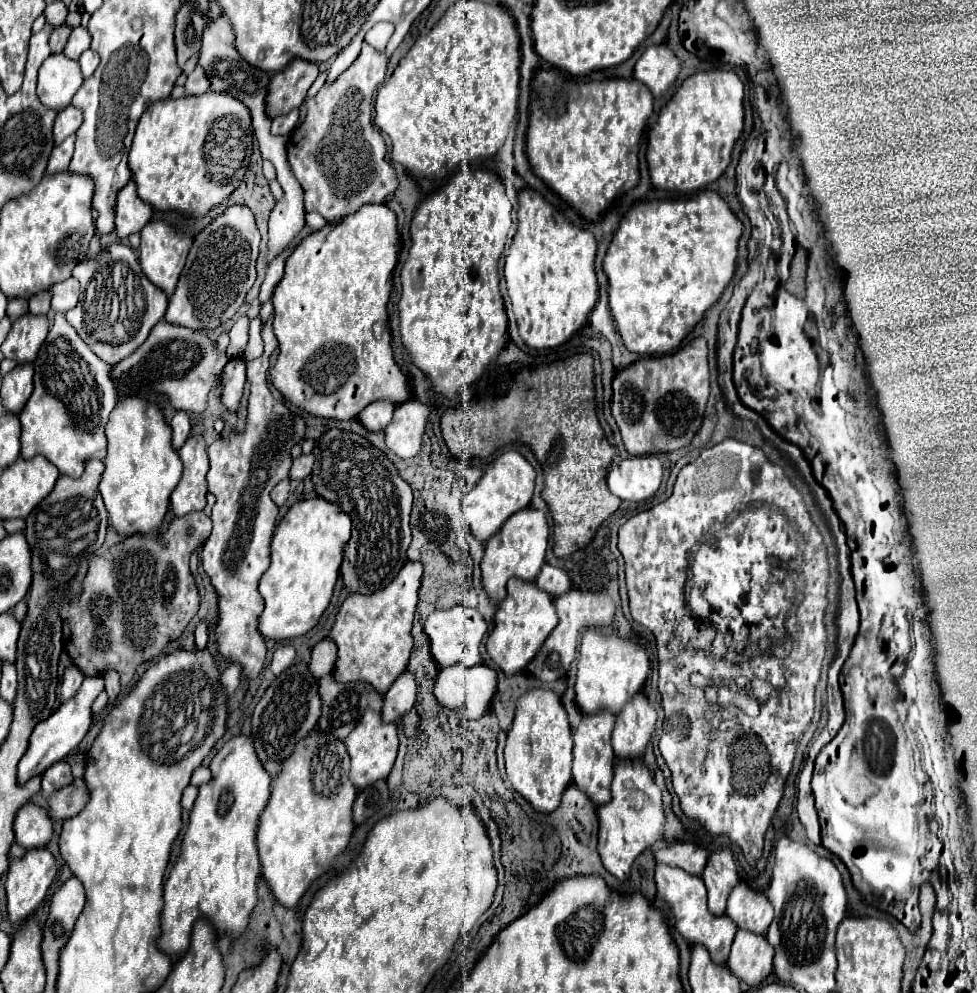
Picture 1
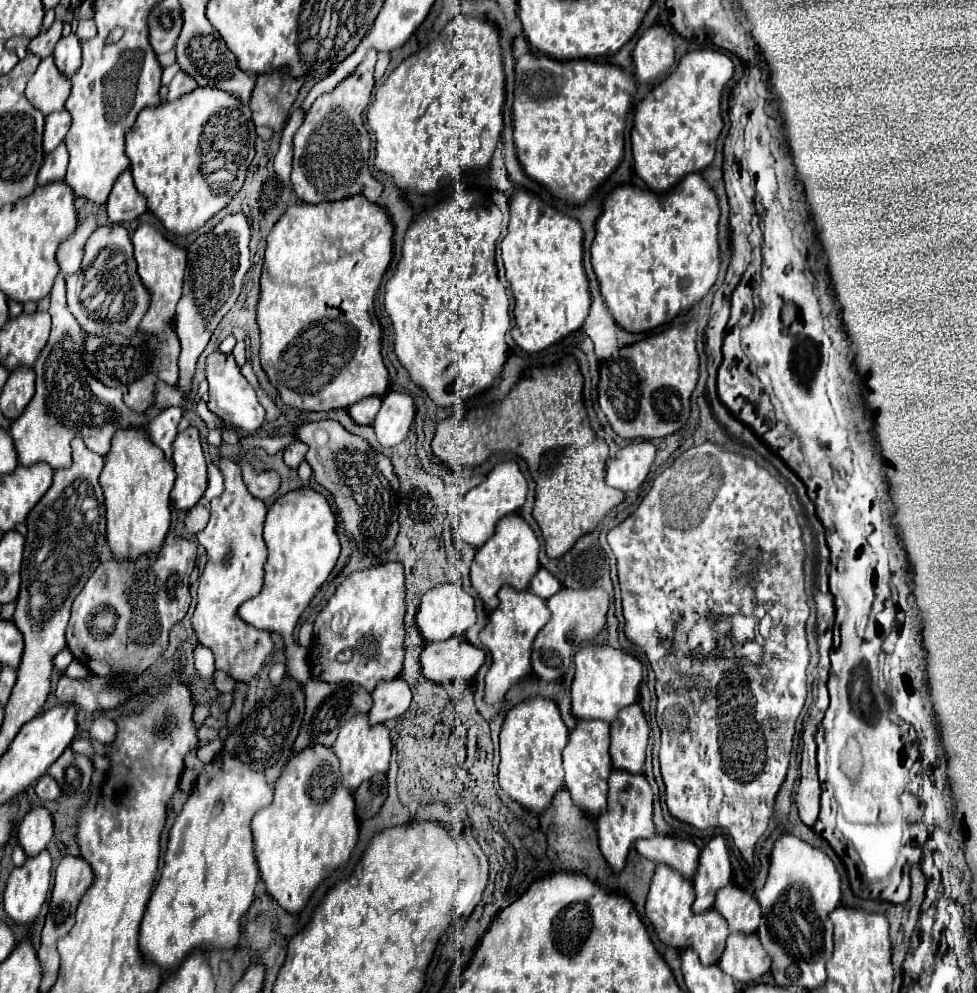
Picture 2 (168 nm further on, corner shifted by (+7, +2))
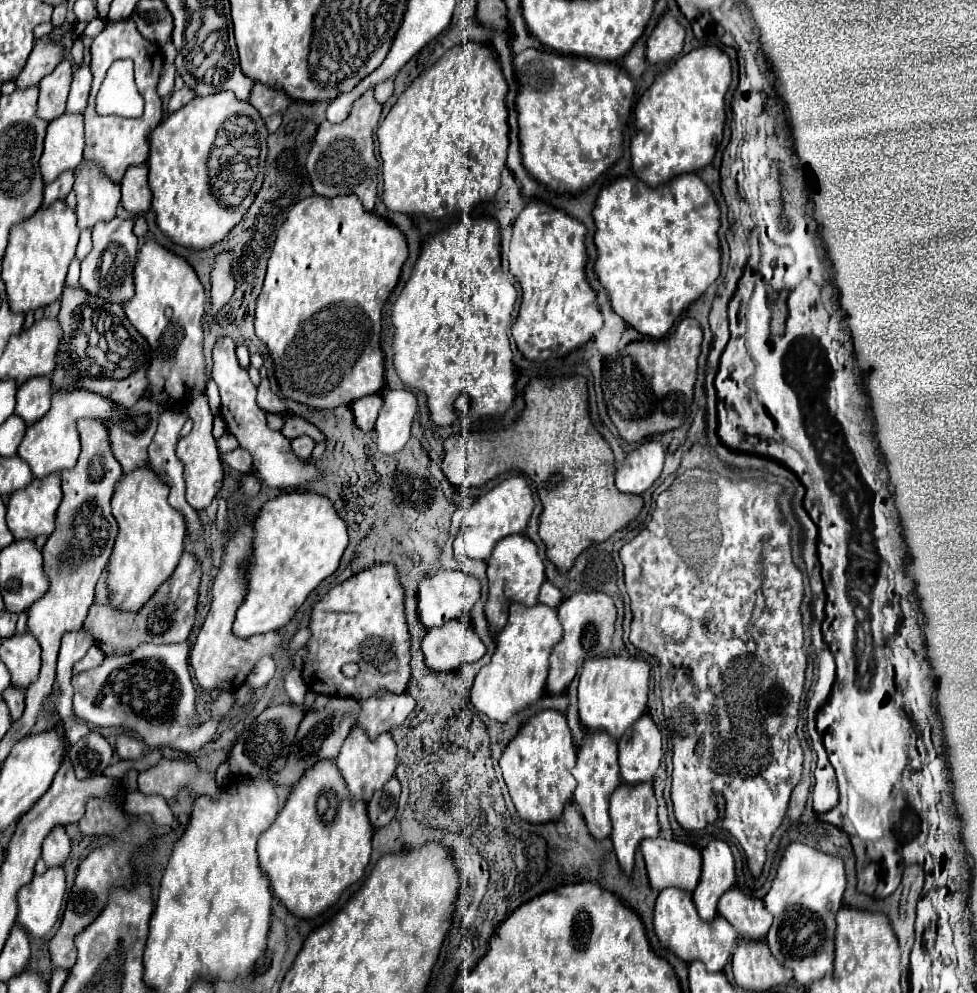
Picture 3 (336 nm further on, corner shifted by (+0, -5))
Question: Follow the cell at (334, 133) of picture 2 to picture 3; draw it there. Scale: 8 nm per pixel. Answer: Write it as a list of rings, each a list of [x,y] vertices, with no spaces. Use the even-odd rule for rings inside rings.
[[[369,88],[353,102],[349,116],[341,124],[323,122],[313,138],[313,146],[305,164],[313,192],[317,196],[335,198],[355,194],[361,198],[365,210],[373,210],[377,200],[377,160],[373,154],[373,130],[381,118],[381,104]]]

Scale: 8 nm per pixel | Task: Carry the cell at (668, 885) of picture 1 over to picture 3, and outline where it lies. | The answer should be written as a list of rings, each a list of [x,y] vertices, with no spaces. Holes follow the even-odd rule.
[[[665,888],[661,890],[655,904],[655,934],[663,946],[673,950],[683,962],[701,960],[709,972],[721,972],[727,964],[733,944],[737,942],[737,932],[725,918],[717,916],[713,922],[701,922],[697,916],[693,896],[681,888]]]

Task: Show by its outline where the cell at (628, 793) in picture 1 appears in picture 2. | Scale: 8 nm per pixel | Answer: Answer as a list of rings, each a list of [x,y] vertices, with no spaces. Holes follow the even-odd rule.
[[[614,769],[608,779],[608,807],[606,811],[596,819],[598,825],[598,837],[600,837],[600,851],[610,863],[614,873],[620,873],[626,865],[628,851],[636,839],[646,839],[654,835],[654,823],[652,823],[652,787],[646,781],[644,775],[632,775],[626,771]]]

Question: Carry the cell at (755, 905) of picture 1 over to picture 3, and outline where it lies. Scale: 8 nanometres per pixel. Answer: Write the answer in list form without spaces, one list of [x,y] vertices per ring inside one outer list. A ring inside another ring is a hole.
[[[737,888],[727,890],[721,896],[717,910],[727,922],[731,922],[731,926],[739,932],[739,936],[749,940],[765,938],[773,920],[773,916],[765,910],[763,900],[749,898]]]

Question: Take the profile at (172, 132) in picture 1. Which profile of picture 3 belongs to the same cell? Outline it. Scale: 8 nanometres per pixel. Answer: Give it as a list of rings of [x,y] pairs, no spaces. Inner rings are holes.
[[[217,92],[217,94],[211,94],[211,96],[195,96],[187,106],[183,106],[181,110],[169,114],[149,134],[149,160],[147,160],[147,168],[149,168],[149,188],[153,192],[153,210],[157,214],[159,228],[175,244],[185,246],[185,248],[195,248],[195,250],[205,250],[205,248],[213,246],[215,242],[219,242],[221,238],[225,238],[225,234],[229,234],[229,230],[243,218],[245,210],[249,210],[249,206],[253,204],[253,198],[257,196],[257,190],[261,188],[263,172],[265,172],[265,158],[267,158],[265,138],[267,138],[267,128],[265,128],[265,122],[261,120],[261,116],[257,114],[257,110],[249,102],[237,100],[235,94],[231,94],[231,92]]]

